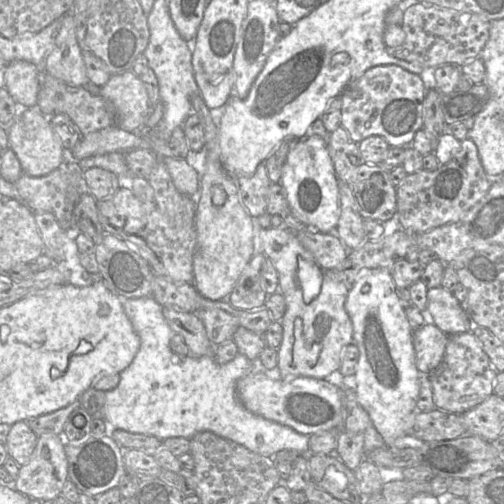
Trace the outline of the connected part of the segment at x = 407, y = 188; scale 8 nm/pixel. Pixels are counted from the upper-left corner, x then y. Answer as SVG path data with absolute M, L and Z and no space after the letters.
M467 137L461 141L461 148L457 155L448 163L440 165L436 170L420 170L406 177L397 186L397 213L406 231L423 233L446 223L454 223L467 213L481 200L491 187L490 177L485 173L481 164L477 146Z

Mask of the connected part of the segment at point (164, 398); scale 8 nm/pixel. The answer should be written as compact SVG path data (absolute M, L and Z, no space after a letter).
M153 296L122 299L122 304L134 331L139 336L140 348L132 363L119 373L119 384L114 389L105 392L105 402L102 406L103 420L112 429L150 435L160 440L172 437L191 439L199 432L209 431L265 457L271 457L276 452L285 449L295 450L301 455L309 454L310 435L298 433L289 426L253 414L241 404L237 397L236 384L240 378L252 372L269 369L263 368L259 361L251 361L240 353L225 364L216 363L212 355L180 356L170 347L171 337L176 333L172 331L164 318L163 306Z

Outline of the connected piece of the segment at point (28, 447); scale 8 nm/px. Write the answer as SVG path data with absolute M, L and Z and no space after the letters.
M18 421L11 425L4 446L8 455L21 467L29 461L37 445L38 437L26 421Z

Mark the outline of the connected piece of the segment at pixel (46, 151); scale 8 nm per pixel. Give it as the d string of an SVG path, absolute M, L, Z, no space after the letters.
M38 106L21 108L16 119L9 125L9 148L18 157L24 173L31 176L44 176L58 169L65 162L65 148L54 131L50 118L45 116Z

